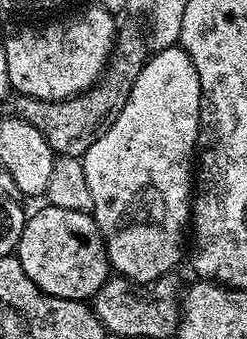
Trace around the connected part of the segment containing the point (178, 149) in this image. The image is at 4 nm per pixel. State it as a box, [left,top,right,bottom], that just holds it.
[81,46,200,285]

